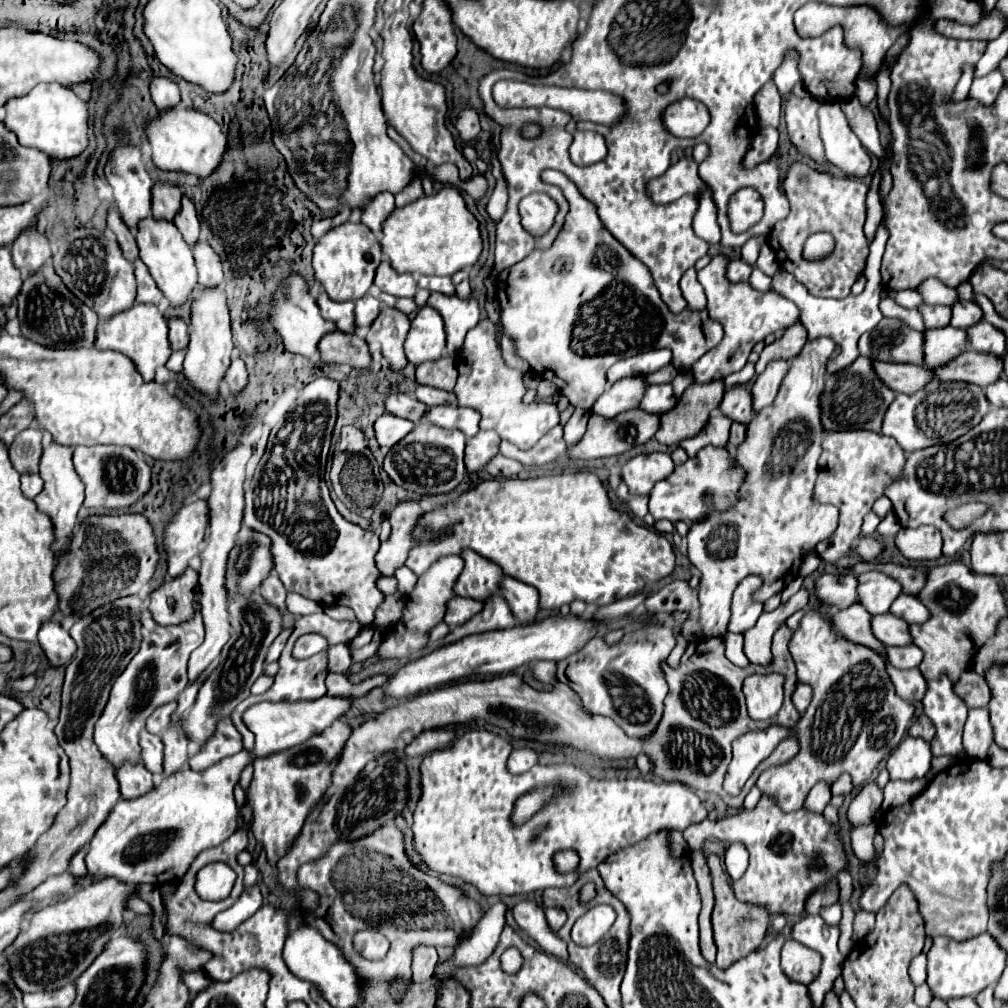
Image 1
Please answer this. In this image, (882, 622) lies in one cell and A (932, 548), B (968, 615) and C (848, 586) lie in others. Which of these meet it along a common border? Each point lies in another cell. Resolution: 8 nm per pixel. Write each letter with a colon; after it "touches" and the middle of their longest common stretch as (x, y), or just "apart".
A: apart
B: touches (909, 634)
C: apart

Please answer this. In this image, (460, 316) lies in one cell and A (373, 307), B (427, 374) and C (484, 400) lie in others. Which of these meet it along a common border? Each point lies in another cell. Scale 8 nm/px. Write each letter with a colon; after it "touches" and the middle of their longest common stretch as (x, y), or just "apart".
A: apart
B: touches (450, 356)
C: touches (467, 334)

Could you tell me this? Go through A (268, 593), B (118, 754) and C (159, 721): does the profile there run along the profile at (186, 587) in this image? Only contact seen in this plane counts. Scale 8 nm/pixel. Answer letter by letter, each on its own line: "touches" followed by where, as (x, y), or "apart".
A: apart
B: touches (183, 621)
C: apart

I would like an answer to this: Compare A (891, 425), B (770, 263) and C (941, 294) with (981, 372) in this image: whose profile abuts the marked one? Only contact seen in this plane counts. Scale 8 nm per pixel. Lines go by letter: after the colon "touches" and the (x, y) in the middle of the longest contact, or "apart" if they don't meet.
A: touches (960, 381)
B: apart
C: apart

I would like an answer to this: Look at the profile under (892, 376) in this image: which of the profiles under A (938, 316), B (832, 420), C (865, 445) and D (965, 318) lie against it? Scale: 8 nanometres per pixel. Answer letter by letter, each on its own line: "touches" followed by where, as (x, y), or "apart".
A: apart
B: touches (880, 379)
C: apart
D: apart

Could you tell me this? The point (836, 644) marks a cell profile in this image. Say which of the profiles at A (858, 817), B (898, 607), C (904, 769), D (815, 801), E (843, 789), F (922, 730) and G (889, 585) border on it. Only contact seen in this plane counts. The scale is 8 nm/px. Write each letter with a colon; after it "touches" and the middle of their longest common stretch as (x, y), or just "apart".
A: touches (863, 785)
B: apart
C: touches (896, 746)
D: touches (812, 788)
E: touches (849, 778)
F: touches (910, 726)
G: apart

